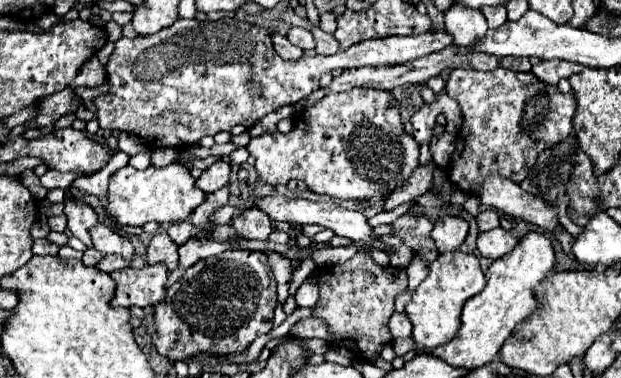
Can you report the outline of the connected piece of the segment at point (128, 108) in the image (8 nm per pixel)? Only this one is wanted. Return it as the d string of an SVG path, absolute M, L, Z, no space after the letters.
M196 18L176 20L170 28L164 28L154 36L138 36L134 40L120 38L116 42L116 48L108 60L110 86L104 94L94 98L94 104L98 108L98 124L102 130L130 132L134 136L140 136L150 148L154 148L154 142L158 148L182 148L188 144L194 146L202 136L214 136L220 130L228 132L236 124L244 124L246 128L250 128L268 112L284 104L296 104L302 98L308 98L314 90L318 90L318 80L326 72L362 68L362 66L378 68L378 66L406 64L420 56L440 52L450 44L452 44L450 34L446 30L438 30L418 36L364 40L332 56L304 54L296 62L286 62L274 52L268 32L256 24L240 22L236 18L218 18L206 22L198 22Z

